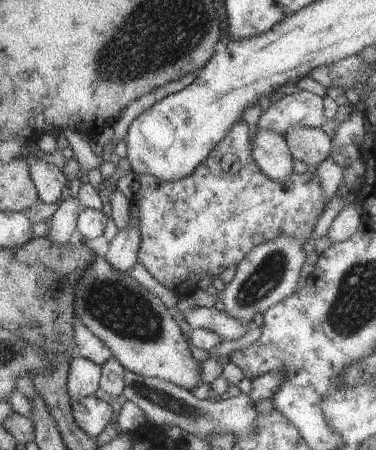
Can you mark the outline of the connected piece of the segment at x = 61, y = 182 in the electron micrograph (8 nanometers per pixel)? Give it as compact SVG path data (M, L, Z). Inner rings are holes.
M39 158L30 164L29 173L41 203L52 204L58 201L64 187L68 185L66 175L59 167Z

